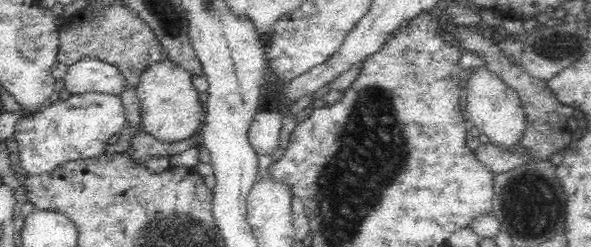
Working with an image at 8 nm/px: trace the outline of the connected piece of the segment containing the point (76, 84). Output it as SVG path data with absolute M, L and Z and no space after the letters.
M84 59L68 68L63 79L65 89L78 95L87 92L120 96L127 89L121 71L100 59Z

